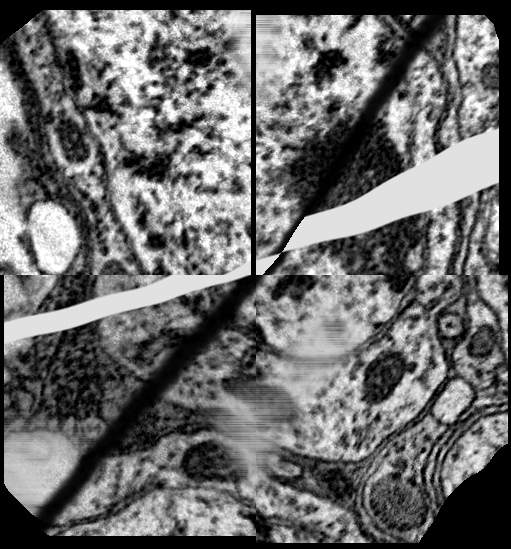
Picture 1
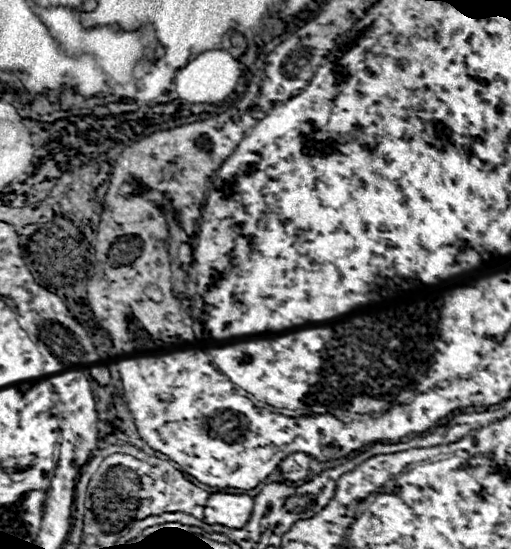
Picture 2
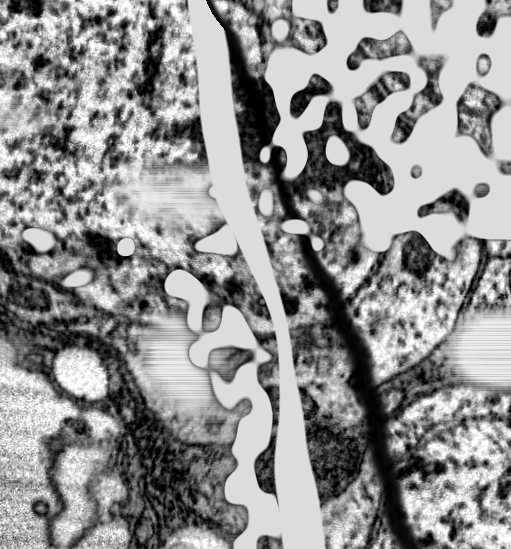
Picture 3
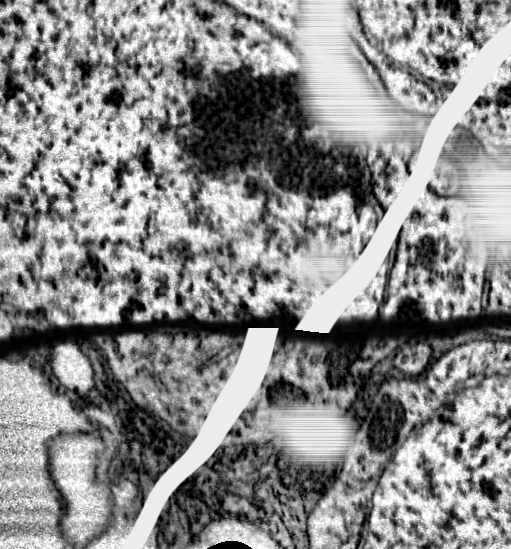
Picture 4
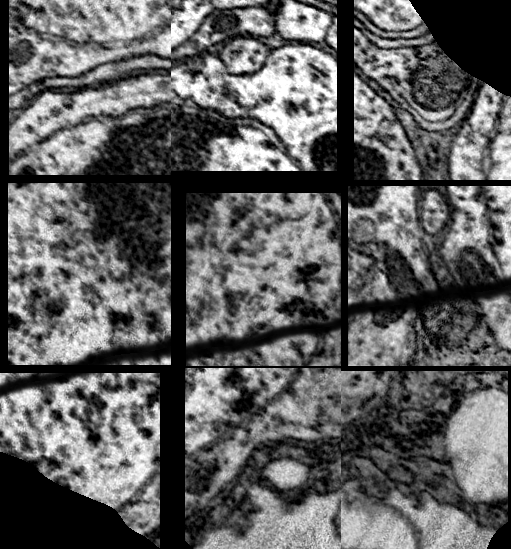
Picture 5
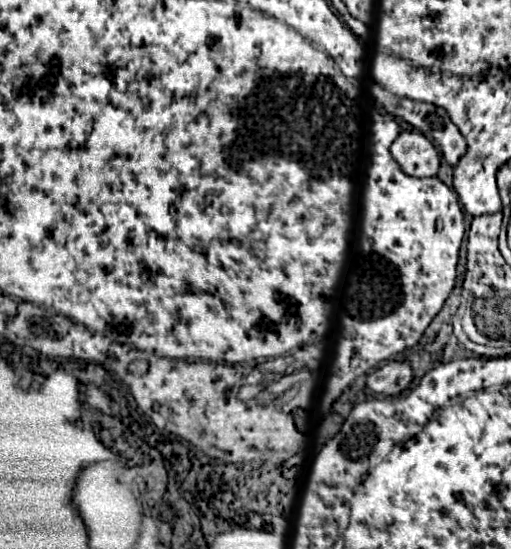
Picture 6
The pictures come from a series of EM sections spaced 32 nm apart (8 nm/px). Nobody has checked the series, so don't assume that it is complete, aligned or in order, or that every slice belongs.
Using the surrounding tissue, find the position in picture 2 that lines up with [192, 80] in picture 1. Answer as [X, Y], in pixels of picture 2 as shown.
[416, 135]

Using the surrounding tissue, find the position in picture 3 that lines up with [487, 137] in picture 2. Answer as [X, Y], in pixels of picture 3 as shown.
[47, 93]

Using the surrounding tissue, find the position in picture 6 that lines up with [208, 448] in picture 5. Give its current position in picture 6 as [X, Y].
[72, 320]

